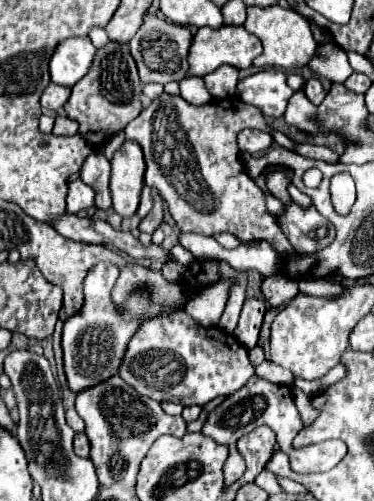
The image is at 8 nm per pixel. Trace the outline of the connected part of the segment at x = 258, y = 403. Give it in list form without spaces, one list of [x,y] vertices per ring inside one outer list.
[[[253,376],[241,390],[237,390],[229,398],[225,398],[213,412],[209,412],[201,432],[205,436],[211,436],[217,444],[233,446],[239,438],[243,438],[245,434],[249,434],[251,430],[255,430],[263,424],[269,426],[277,434],[277,444],[279,444],[279,450],[283,450],[283,452],[293,450],[291,442],[303,428],[299,412],[293,402],[293,390],[285,384],[273,384],[265,378]]]

